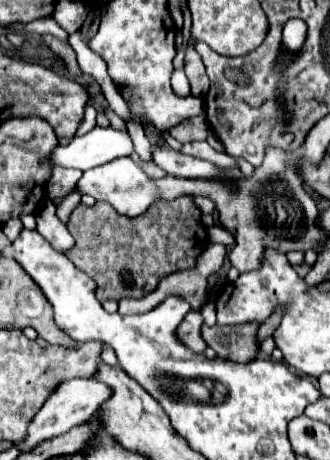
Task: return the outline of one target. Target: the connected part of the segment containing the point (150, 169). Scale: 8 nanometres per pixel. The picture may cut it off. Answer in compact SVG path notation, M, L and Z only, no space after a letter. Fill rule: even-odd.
M133 153L131 158L133 159L133 161L135 161L135 163L137 163L143 169L143 171L148 175L150 179L156 180L163 178L167 175L167 173L165 173L163 169L155 165L154 162L145 163L144 161L141 161L137 153Z

